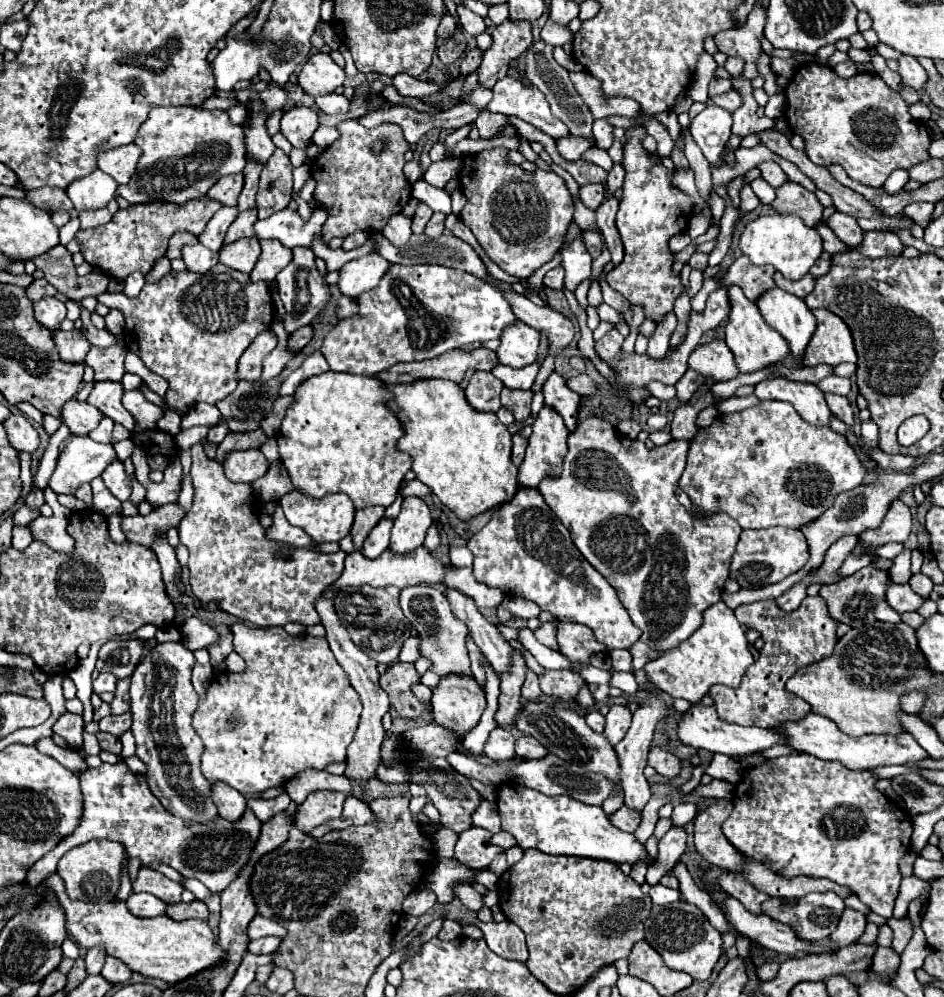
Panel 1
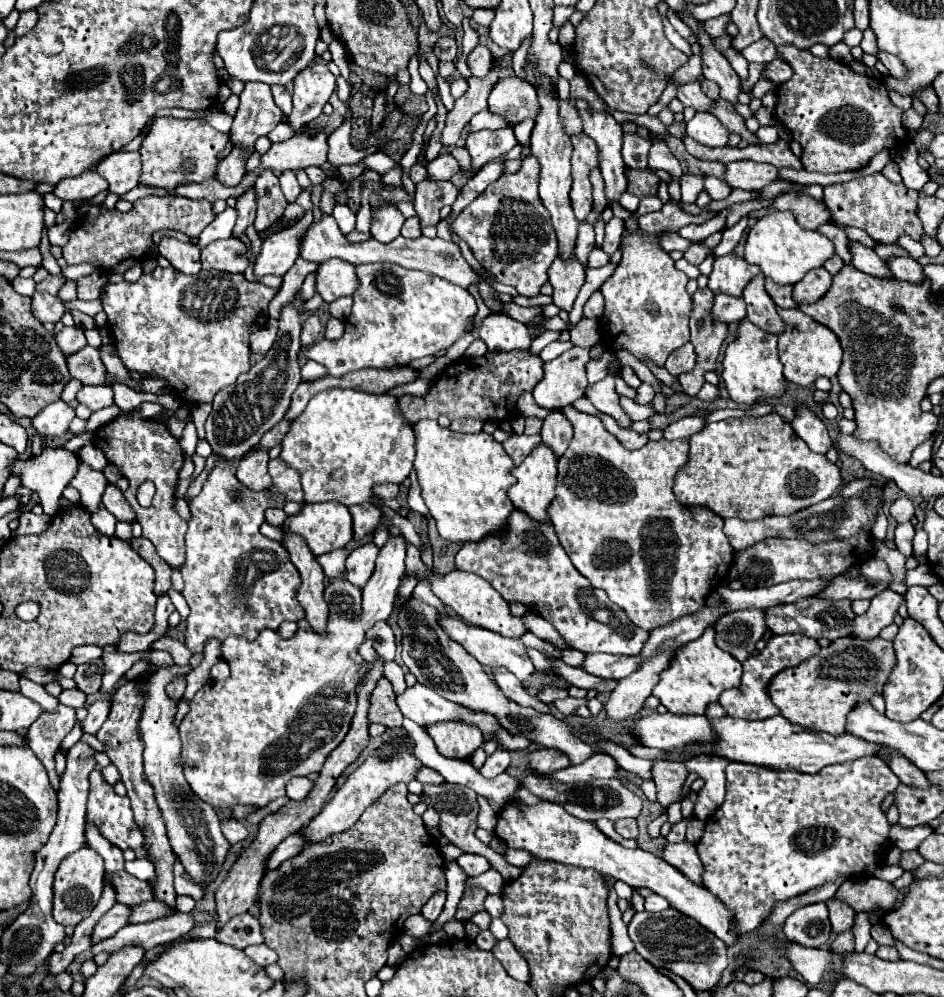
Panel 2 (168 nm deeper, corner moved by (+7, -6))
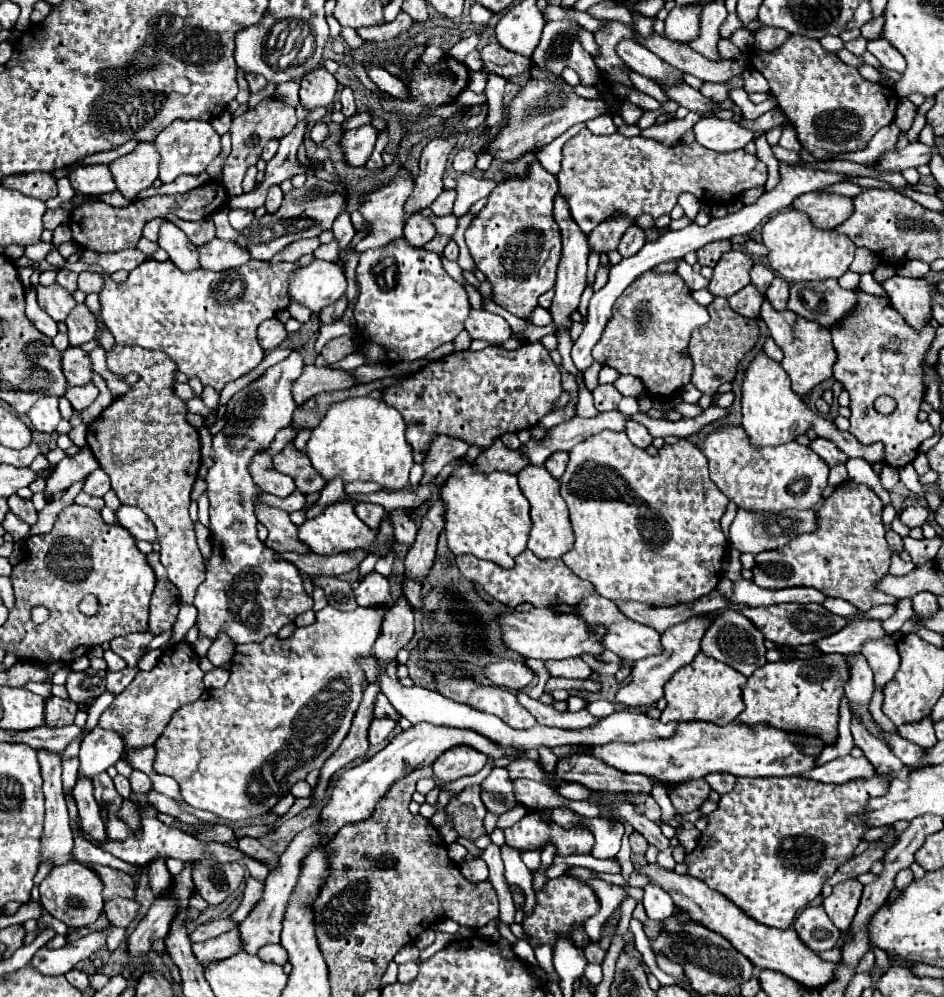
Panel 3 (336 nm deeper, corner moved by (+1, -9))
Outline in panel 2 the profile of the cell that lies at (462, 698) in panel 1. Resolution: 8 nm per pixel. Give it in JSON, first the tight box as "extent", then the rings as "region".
{"extent":[427,722,483,760],"region":[[[457,722],[431,724],[427,732],[433,738],[437,750],[447,758],[467,760],[471,758],[475,748],[479,748],[483,742],[481,732],[477,732],[473,724],[457,724]]]}

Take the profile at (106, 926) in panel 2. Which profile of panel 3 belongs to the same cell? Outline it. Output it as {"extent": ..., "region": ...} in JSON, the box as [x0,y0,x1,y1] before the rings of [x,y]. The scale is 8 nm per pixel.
{"extent":[33,931,109,975],"region":[[[109,931],[103,933],[91,933],[83,939],[77,939],[61,949],[49,949],[49,947],[41,947],[35,957],[33,957],[33,967],[39,969],[43,975],[65,975],[67,971],[73,969],[75,963],[89,959],[91,955],[95,955],[101,945],[105,945]]]}

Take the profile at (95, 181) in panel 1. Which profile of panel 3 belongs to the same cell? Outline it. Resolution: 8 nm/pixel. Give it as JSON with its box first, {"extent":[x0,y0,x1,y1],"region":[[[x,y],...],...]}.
{"extent":[69,165,115,195],"region":[[[83,165],[69,175],[75,191],[85,195],[103,195],[115,191],[115,181],[107,165]]]}

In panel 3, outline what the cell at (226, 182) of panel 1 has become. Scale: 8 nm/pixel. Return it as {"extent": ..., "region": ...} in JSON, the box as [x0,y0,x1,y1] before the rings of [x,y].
{"extent":[223,97,297,195],"region":[[[275,97],[263,99],[257,107],[247,109],[245,113],[233,117],[231,131],[229,131],[231,133],[231,141],[233,141],[233,151],[227,157],[225,167],[223,167],[223,185],[229,191],[229,195],[241,195],[243,193],[241,181],[245,177],[247,167],[251,167],[251,165],[255,165],[259,161],[261,151],[263,151],[263,147],[267,145],[269,139],[281,139],[281,137],[285,137],[287,133],[291,133],[291,129],[295,127],[295,123],[297,123],[295,109],[289,107],[289,105],[285,105],[283,101],[275,99]]]}

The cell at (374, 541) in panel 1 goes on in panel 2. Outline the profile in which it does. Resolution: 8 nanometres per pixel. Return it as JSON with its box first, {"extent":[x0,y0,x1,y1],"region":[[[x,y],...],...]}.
{"extent":[347,544,379,588],"region":[[[363,544],[361,548],[355,548],[347,558],[347,580],[363,588],[369,576],[373,574],[377,554],[379,554],[379,548],[375,544]]]}

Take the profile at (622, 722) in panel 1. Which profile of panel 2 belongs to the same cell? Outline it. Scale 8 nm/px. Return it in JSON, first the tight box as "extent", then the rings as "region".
{"extent":[605,652,673,724],"region":[[[661,652],[661,654],[653,656],[651,660],[645,660],[643,666],[637,672],[633,672],[631,676],[619,680],[619,684],[611,692],[609,702],[605,704],[607,720],[621,724],[629,718],[635,718],[635,714],[641,710],[645,698],[651,696],[651,690],[659,680],[657,674],[667,668],[671,658],[673,658],[673,652]]]}

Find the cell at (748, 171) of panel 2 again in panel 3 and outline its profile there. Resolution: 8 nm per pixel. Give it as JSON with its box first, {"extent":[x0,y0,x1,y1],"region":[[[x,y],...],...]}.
{"extent":[557,129,767,235],"region":[[[581,129],[563,145],[561,171],[557,173],[559,193],[569,205],[571,219],[589,235],[603,219],[623,215],[635,221],[647,213],[653,219],[671,213],[681,193],[691,193],[703,205],[725,205],[729,197],[739,197],[751,187],[765,185],[767,167],[743,149],[733,153],[707,151],[699,143],[675,143],[671,147],[645,139],[623,137],[619,133],[597,137]]]}

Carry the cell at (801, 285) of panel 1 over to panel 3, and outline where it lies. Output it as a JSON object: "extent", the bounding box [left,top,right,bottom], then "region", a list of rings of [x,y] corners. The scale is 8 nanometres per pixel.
{"extent":[765,277,789,309],"region":[[[775,277],[773,283],[769,285],[769,289],[765,291],[769,303],[775,307],[775,309],[785,309],[787,307],[787,299],[789,299],[789,285],[781,279],[781,277]]]}

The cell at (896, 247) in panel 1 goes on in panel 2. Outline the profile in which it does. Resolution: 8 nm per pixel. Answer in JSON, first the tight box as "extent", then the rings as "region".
{"extent":[885,256,925,282],"region":[[[891,256],[885,260],[885,264],[897,280],[921,282],[925,278],[925,274],[921,272],[921,264],[909,256]]]}

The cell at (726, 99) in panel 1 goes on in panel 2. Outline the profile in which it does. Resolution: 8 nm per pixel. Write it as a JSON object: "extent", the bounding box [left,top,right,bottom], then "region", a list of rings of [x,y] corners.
{"extent":[677,82,713,112],"region":[[[689,82],[685,86],[679,88],[677,92],[677,98],[685,104],[685,106],[693,106],[697,112],[709,112],[709,108],[713,108],[713,100],[707,98],[703,92],[701,92],[701,86],[699,82]]]}

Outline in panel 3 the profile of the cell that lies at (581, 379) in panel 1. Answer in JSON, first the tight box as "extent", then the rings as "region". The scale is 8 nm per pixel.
{"extent":[625,421,653,449],"region":[[[627,421],[627,431],[625,433],[631,439],[631,443],[639,449],[647,449],[653,443],[653,437],[649,435],[649,431],[635,421]]]}

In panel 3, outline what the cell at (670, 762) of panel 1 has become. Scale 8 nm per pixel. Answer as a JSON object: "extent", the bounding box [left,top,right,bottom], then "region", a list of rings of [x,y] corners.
{"extent":[669,779,711,815],"region":[[[693,779],[687,783],[679,783],[679,787],[669,793],[669,797],[677,813],[685,815],[699,809],[709,799],[709,793],[711,793],[711,787],[705,779]]]}

